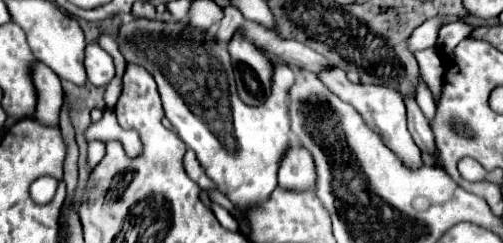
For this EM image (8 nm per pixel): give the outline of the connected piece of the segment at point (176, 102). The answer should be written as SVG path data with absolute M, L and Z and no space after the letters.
M133 19L121 25L117 43L127 61L143 65L155 77L159 85L161 101L165 107L165 117L171 121L173 129L183 139L183 143L195 151L207 177L211 177L217 189L227 195L227 199L235 205L237 213L247 221L249 207L261 205L277 189L279 161L283 159L283 153L287 153L287 149L293 145L291 121L287 117L287 91L295 83L295 71L289 65L275 61L271 95L263 105L249 107L237 95L233 65L231 65L227 47L213 41L207 33L199 29L193 29L185 23L173 23L173 21L163 23L157 19L155 21Z

